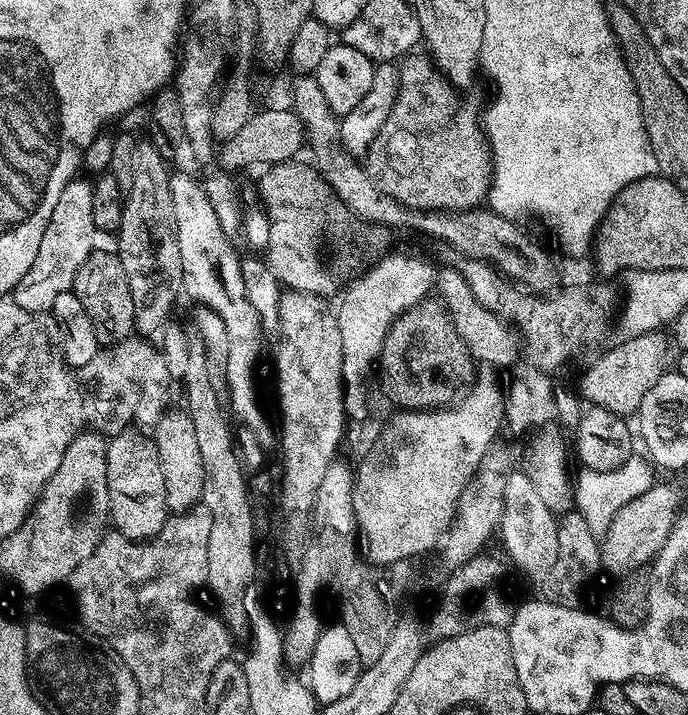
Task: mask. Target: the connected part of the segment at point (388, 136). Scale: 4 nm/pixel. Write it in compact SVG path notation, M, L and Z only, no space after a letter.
M427 55L424 56L418 57L417 60L412 60L413 58L405 59L399 65L400 89L398 90L398 98L394 102L394 110L390 114L390 118L386 118L382 130L378 130L374 142L363 157L364 171L367 172L372 182L378 186L378 190L382 190L382 194L390 194L390 198L394 198L399 204L406 205L407 208L441 208L443 212L460 212L464 208L475 208L485 203L488 187L492 184L492 155L487 139L477 117L475 120L472 116L459 116L456 113L460 108L460 104L456 101L454 96L456 94L452 86L442 79L439 71L434 67L433 61Z

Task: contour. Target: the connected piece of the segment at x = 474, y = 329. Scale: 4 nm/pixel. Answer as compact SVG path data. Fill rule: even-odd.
M452 266L452 268L444 269L441 267L435 281L435 287L438 289L439 298L444 301L452 316L458 334L464 340L465 346L468 347L470 355L476 362L496 369L508 368L519 356L521 359L522 340L517 329L503 317L496 316L486 306L482 306L482 302L478 302L478 298L474 296L474 290L470 290L470 282L466 282L459 267Z

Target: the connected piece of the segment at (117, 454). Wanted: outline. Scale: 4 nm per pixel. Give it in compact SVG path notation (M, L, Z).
M125 430L108 440L107 489L110 491L109 517L115 531L128 540L148 542L164 528L170 513L166 502L158 450L151 435Z

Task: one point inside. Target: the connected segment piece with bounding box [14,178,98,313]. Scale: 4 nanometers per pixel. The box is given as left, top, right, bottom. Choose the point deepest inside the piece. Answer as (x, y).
(70, 238)

